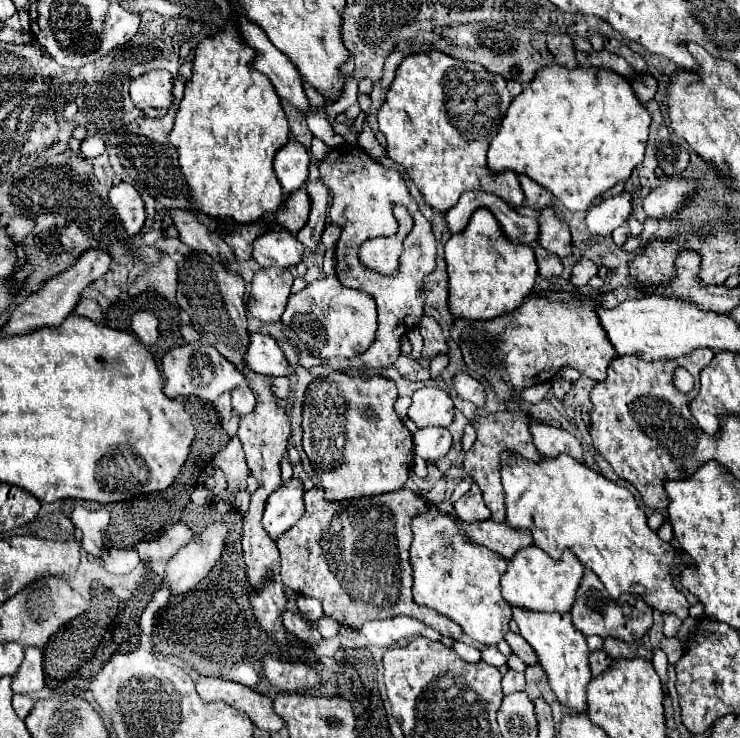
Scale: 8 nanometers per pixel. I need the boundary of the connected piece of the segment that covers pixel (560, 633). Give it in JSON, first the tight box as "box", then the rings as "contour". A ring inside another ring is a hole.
{"box":[512,608,592,712],"contour":[[[512,608],[514,620],[518,622],[520,636],[532,646],[532,650],[538,654],[538,664],[544,668],[548,686],[556,694],[558,702],[570,708],[572,712],[586,712],[586,686],[592,680],[592,672],[588,666],[590,650],[586,646],[584,634],[576,632],[570,614],[558,614],[558,612],[530,612],[524,608]]]}

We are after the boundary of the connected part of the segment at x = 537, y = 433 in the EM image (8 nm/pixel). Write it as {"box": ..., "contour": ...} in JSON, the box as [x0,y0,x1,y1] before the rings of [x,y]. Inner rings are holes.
{"box":[530,420,584,464],"contour":[[[536,420],[530,424],[530,432],[534,436],[534,444],[538,448],[538,452],[544,458],[556,458],[560,454],[568,454],[574,460],[584,464],[584,456],[582,456],[582,446],[580,442],[566,430],[562,428],[554,428],[550,424],[536,424]]]}

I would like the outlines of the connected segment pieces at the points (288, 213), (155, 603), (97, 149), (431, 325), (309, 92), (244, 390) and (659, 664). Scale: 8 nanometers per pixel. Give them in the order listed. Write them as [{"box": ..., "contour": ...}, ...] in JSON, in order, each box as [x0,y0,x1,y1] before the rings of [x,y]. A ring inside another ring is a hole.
[{"box":[276,188,310,234],"contour":[[[300,188],[292,192],[284,202],[284,210],[276,214],[276,224],[296,234],[308,222],[308,214],[310,214],[310,196],[306,188]]]},{"box":[140,583,171,628],"contour":[[[163,583],[160,589],[154,593],[151,601],[147,604],[147,607],[142,613],[142,622],[140,622],[142,628],[150,628],[150,626],[154,626],[154,618],[156,618],[158,610],[162,610],[162,608],[165,608],[168,605],[170,596],[171,594],[168,584]]]},{"box":[82,134,104,158],"contour":[[[88,134],[82,142],[82,152],[84,152],[86,158],[96,158],[96,156],[104,154],[104,142],[98,136]]]},{"box":[418,316,448,360],"contour":[[[422,316],[418,322],[418,328],[420,328],[420,334],[424,338],[424,348],[422,348],[424,360],[432,360],[438,354],[448,354],[448,342],[442,334],[442,328],[438,326],[438,322],[434,318]]]},{"box":[302,78,324,106],"contour":[[[302,78],[302,84],[304,84],[304,90],[306,90],[306,96],[310,100],[312,106],[324,106],[324,96],[320,96],[320,92],[316,92],[316,88],[312,88],[304,78]]]},{"box":[232,386,256,416],"contour":[[[238,386],[232,390],[232,406],[240,416],[250,414],[252,408],[256,406],[256,396],[248,386]]]},{"box":[652,650,668,690],"contour":[[[652,650],[654,652],[654,660],[652,660],[652,666],[656,670],[656,674],[660,676],[660,682],[662,682],[662,688],[668,690],[668,660],[666,660],[666,654],[662,650]]]}]

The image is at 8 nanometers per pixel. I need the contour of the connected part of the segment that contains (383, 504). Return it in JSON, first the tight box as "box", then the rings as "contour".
{"box":[276,486,464,638],"contour":[[[314,486],[304,494],[306,512],[294,524],[280,540],[276,540],[280,558],[282,558],[282,582],[284,586],[290,586],[294,592],[312,596],[322,602],[324,614],[338,620],[340,624],[348,628],[360,628],[364,622],[370,620],[384,620],[392,616],[412,616],[420,622],[432,626],[442,636],[458,638],[464,634],[448,617],[430,610],[426,606],[420,606],[412,598],[412,566],[408,558],[408,550],[412,544],[412,530],[410,522],[418,512],[426,510],[426,500],[412,492],[410,488],[400,488],[396,492],[386,492],[380,496],[364,496],[360,500],[338,500],[330,502],[324,500],[322,488]]]}

